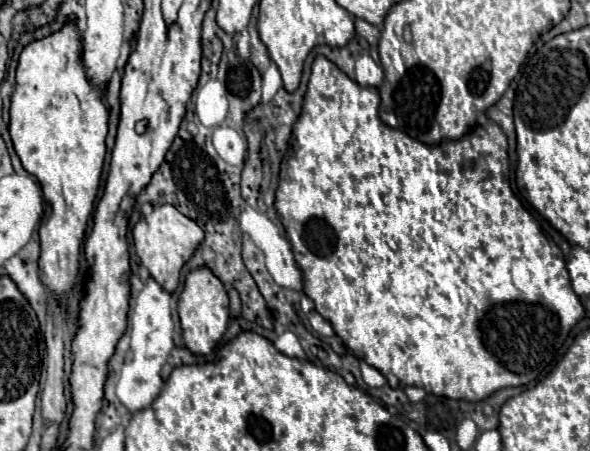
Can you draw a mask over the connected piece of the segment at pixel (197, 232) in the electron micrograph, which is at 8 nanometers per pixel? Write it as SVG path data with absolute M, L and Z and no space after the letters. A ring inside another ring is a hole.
M161 204L155 206L151 214L143 216L135 226L133 226L133 242L137 256L141 264L149 270L149 274L167 290L173 292L179 284L179 274L183 264L189 260L193 250L203 242L203 230L199 224L185 214L181 214L175 206L171 204Z

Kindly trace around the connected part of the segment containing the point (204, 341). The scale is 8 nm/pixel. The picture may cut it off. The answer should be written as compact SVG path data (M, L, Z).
M205 266L191 270L185 278L177 312L181 318L185 346L193 354L209 354L215 348L215 344L221 340L223 332L227 330L229 318L231 318L229 316L229 298L227 298L223 282Z

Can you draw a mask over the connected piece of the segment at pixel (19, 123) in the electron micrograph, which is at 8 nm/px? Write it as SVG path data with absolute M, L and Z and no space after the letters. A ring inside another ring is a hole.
M67 20L61 30L41 40L33 40L19 56L9 134L23 168L41 184L44 214L39 226L39 266L43 284L57 300L73 288L79 248L99 190L111 114L105 92L105 86L93 86L87 78L81 32L75 20Z

